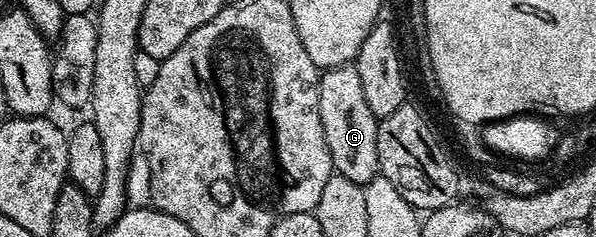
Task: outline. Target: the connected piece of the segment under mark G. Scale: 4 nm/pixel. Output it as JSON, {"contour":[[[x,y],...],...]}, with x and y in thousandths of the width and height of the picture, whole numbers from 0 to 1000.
{"contour":[[[594,270],[557,278],[537,308],[532,473],[539,473],[545,608],[552,608],[560,730],[582,747],[607,789],[636,747],[633,540],[638,502],[626,489],[626,456],[619,456],[619,435],[612,422],[606,304],[599,304]]]}

